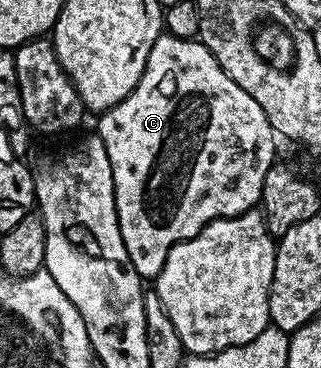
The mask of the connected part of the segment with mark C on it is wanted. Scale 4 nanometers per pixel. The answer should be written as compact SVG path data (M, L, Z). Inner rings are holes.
M163 34L156 38L152 50L148 54L148 62L144 66L144 74L140 74L140 82L136 82L134 89L124 97L116 106L112 106L107 112L97 117L98 128L96 135L104 142L108 150L108 162L112 162L112 178L114 179L114 201L116 202L116 214L120 222L120 238L124 238L124 250L128 250L128 258L141 276L143 281L153 281L160 274L172 246L176 246L182 240L191 240L204 226L208 226L214 220L223 220L239 216L245 212L257 209L262 199L262 187L264 186L264 174L276 162L274 156L274 140L276 133L274 127L268 122L264 110L260 110L260 102L248 94L248 90L240 90L228 74L216 62L216 58L203 46L201 40L185 40L169 34Z

